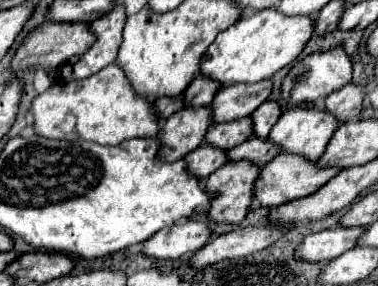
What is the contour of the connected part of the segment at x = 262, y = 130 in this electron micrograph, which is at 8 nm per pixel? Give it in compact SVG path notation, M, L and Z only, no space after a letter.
M262 103L252 115L252 127L254 127L254 135L256 137L268 137L270 129L274 127L274 123L280 117L280 107L278 103Z

